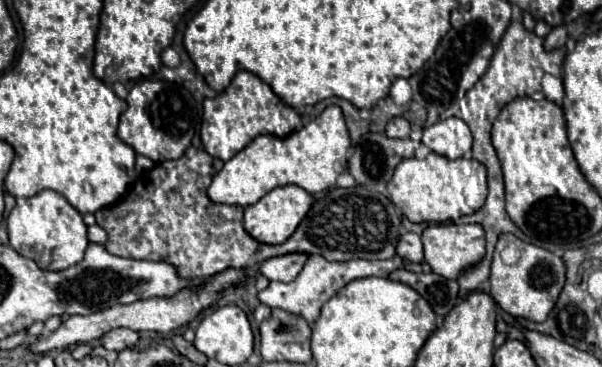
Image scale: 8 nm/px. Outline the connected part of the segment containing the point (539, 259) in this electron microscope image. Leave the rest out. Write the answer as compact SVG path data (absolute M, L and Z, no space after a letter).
M501 235L499 243L495 247L491 277L489 277L491 295L497 301L497 305L503 311L507 311L509 315L541 323L551 313L551 309L555 307L555 303L557 303L557 299L565 287L565 275L567 275L565 261L543 247L537 247L531 243L519 243L521 259L515 265L505 265L499 257L499 251L507 245L507 237L511 237L511 235Z

